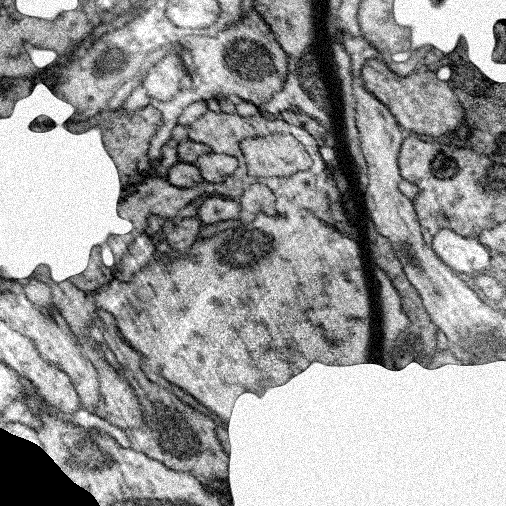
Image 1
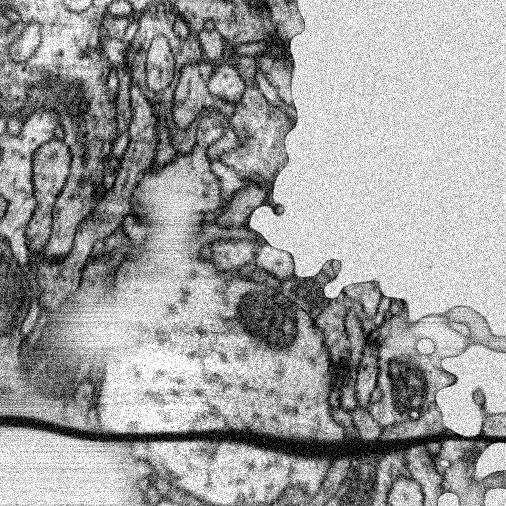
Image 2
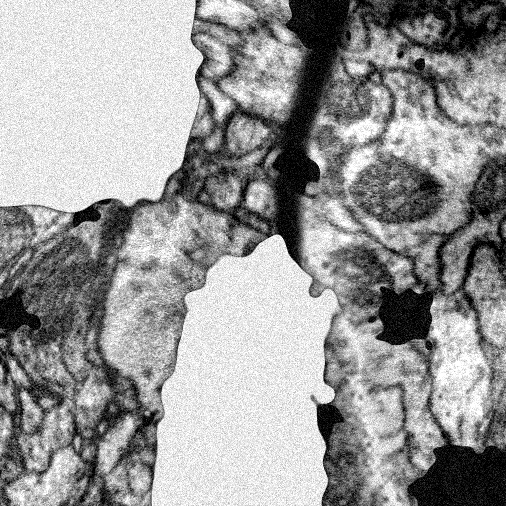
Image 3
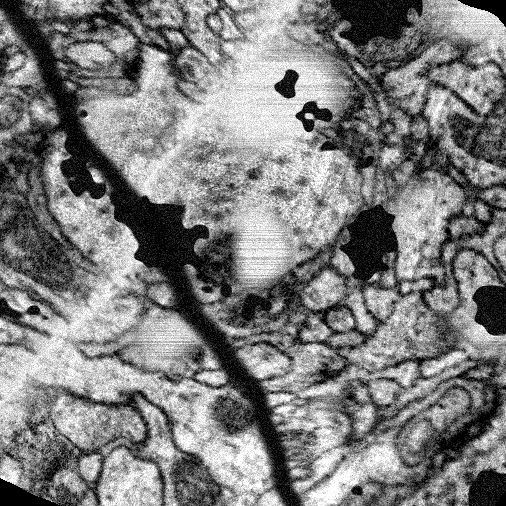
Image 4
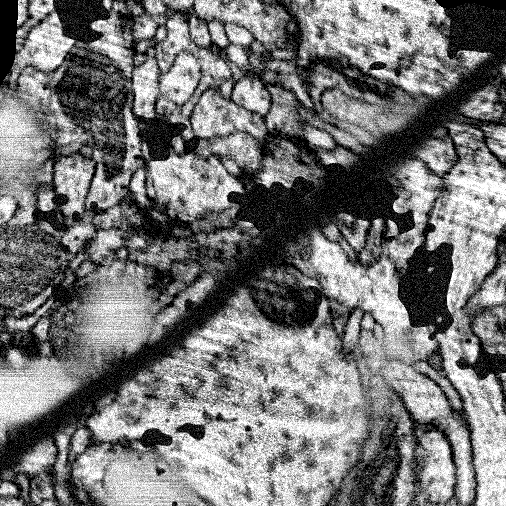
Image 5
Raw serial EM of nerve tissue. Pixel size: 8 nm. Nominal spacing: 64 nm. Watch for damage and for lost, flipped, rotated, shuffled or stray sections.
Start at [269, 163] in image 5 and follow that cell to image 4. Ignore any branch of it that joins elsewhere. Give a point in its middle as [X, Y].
[413, 333]

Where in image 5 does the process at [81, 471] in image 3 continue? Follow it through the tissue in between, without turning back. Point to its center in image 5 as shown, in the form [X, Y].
[40, 457]

